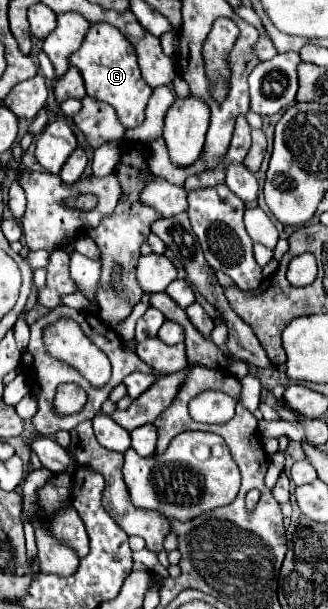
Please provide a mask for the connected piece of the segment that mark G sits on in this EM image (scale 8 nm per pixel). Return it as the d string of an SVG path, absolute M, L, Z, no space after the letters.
M92 24L80 50L70 56L70 64L82 72L88 96L94 96L114 106L118 120L126 128L136 128L144 122L144 110L148 98L152 96L152 88L144 82L140 74L134 46L126 42L126 38L118 32L118 28L110 24Z

